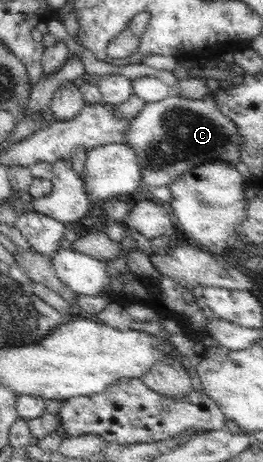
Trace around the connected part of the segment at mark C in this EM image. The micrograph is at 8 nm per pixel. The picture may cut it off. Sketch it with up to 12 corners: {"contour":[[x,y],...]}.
{"contour":[[214,94],[169,95],[130,120],[139,187],[202,162],[240,161]]}

